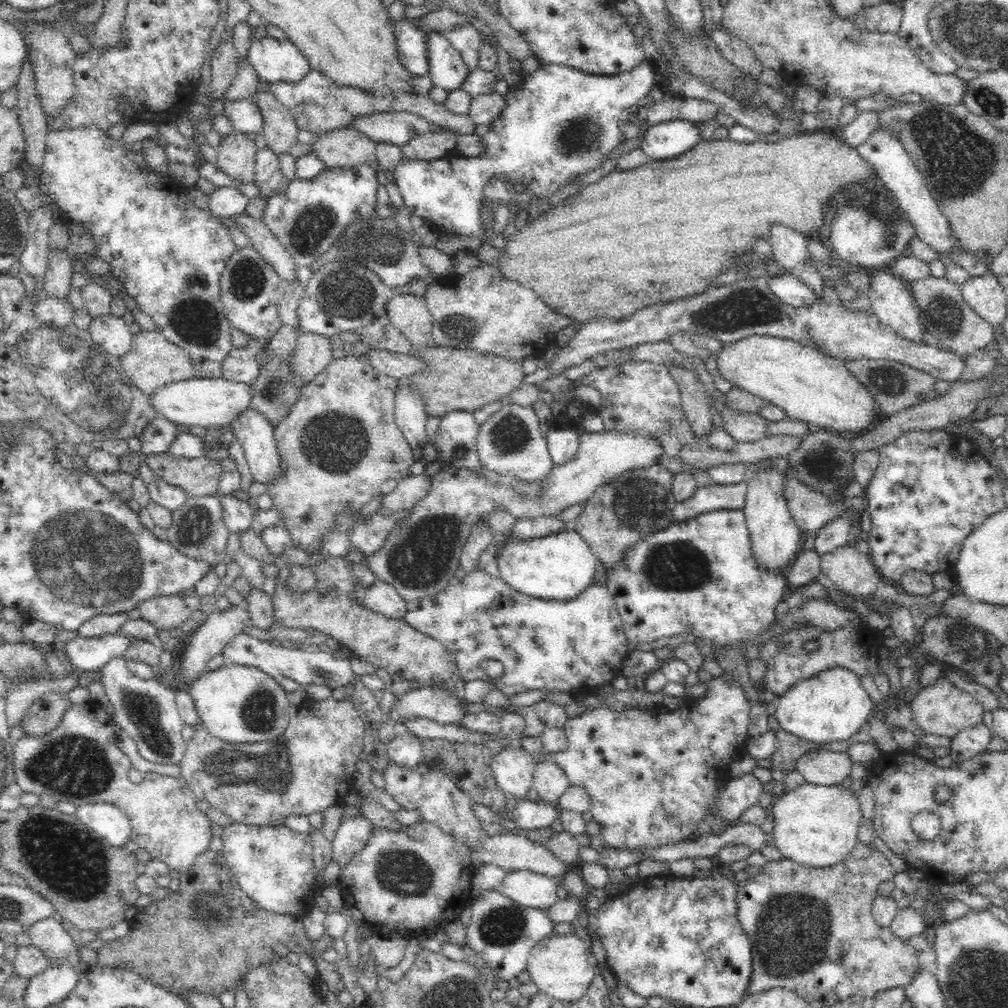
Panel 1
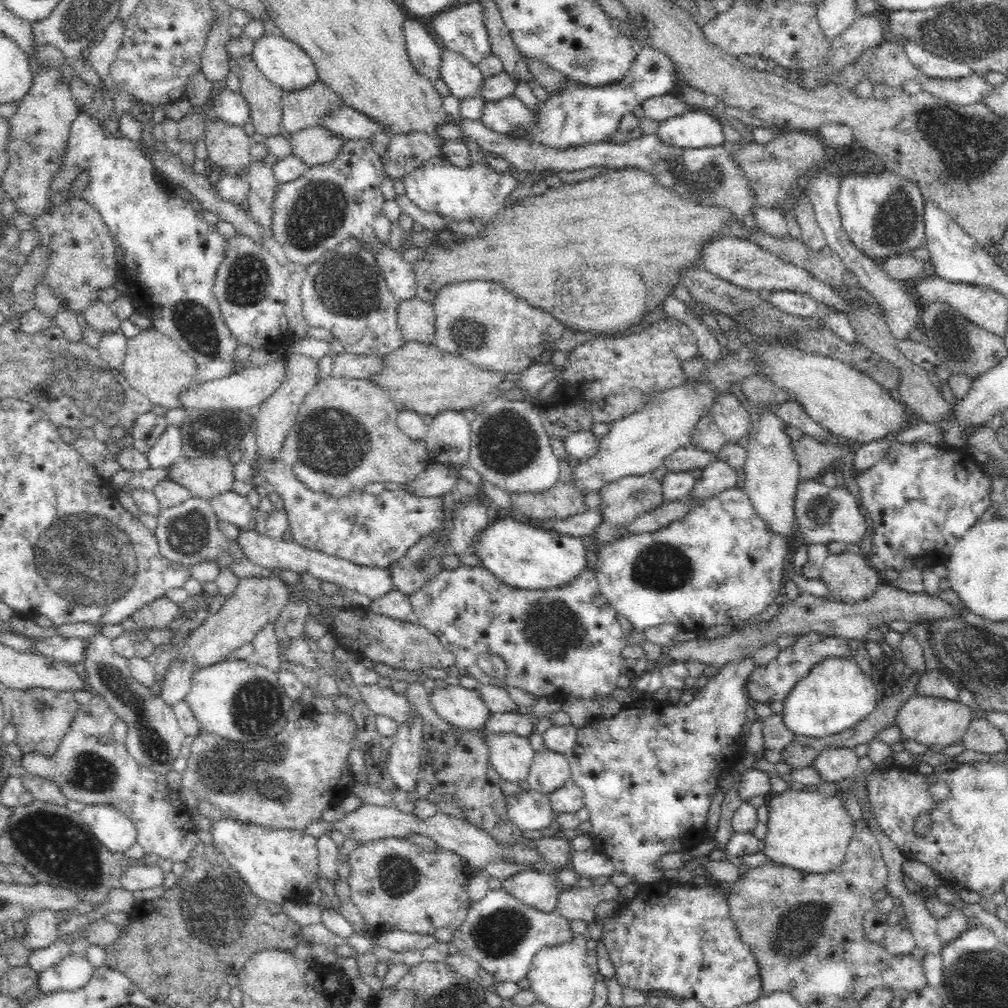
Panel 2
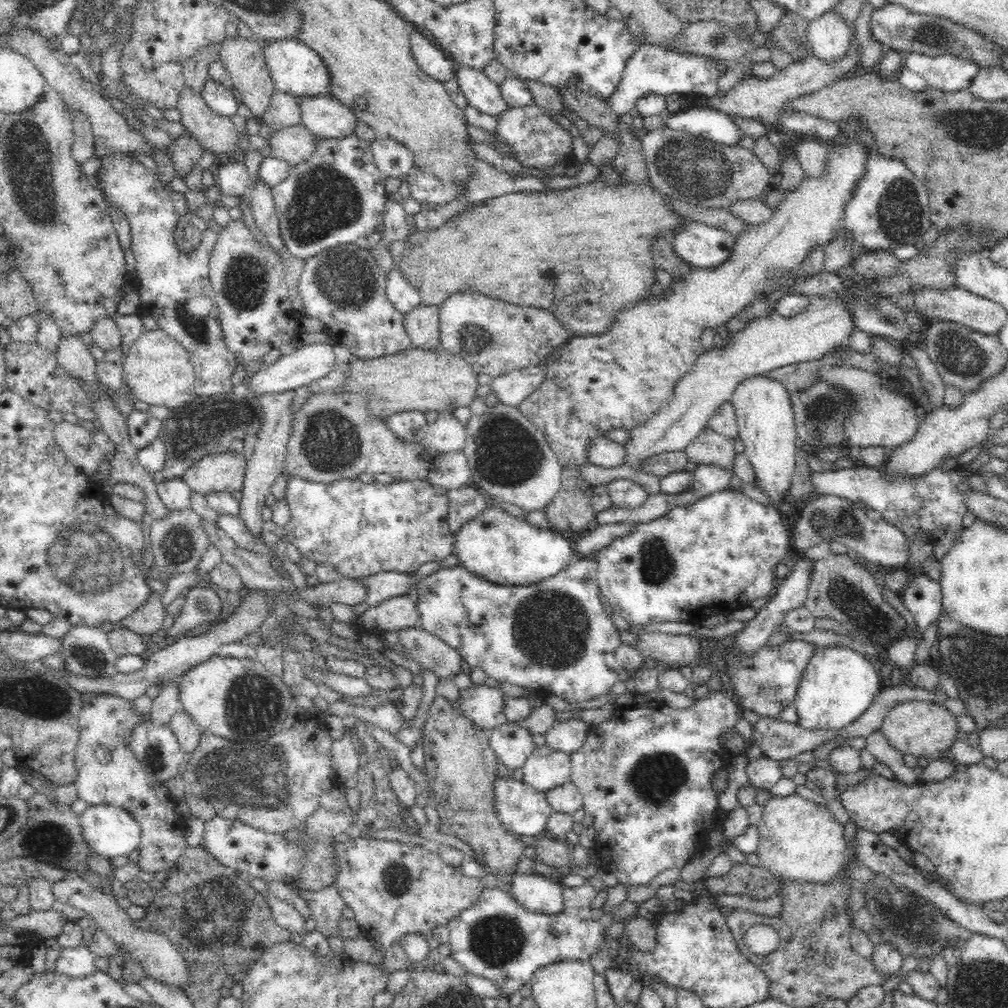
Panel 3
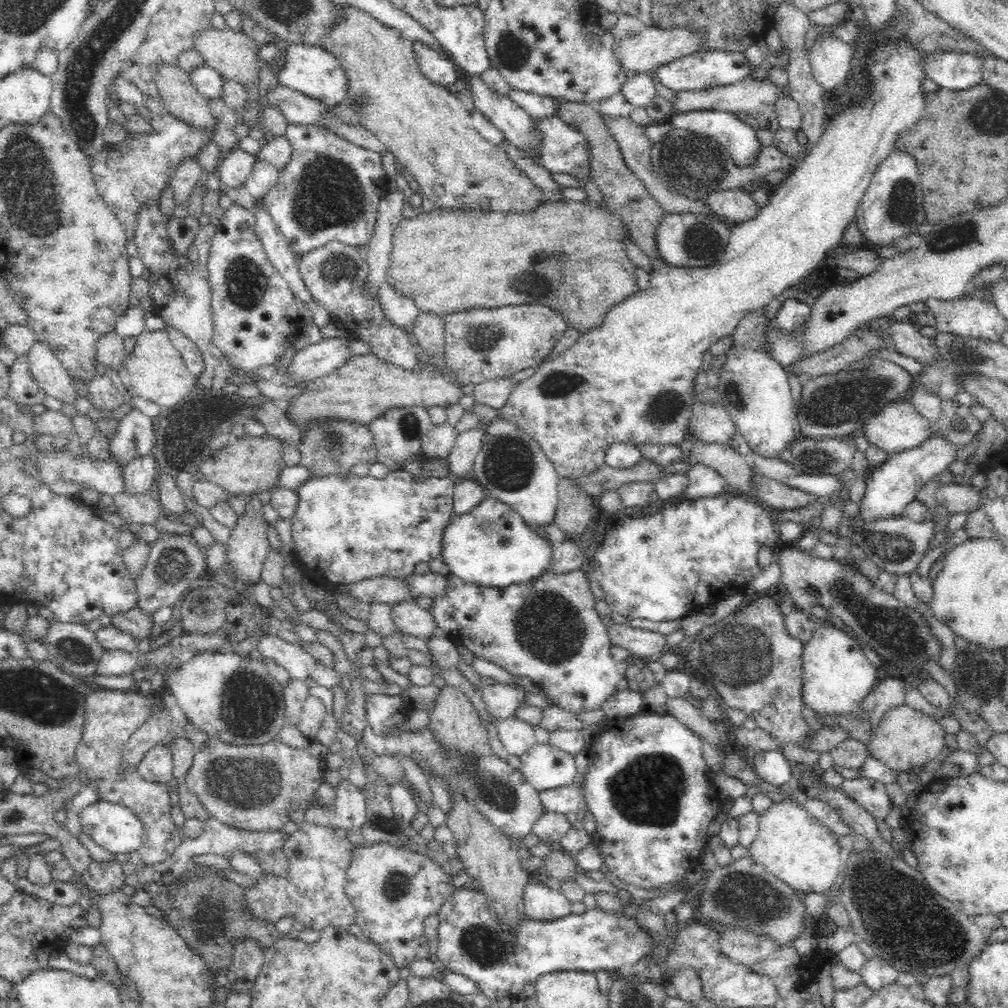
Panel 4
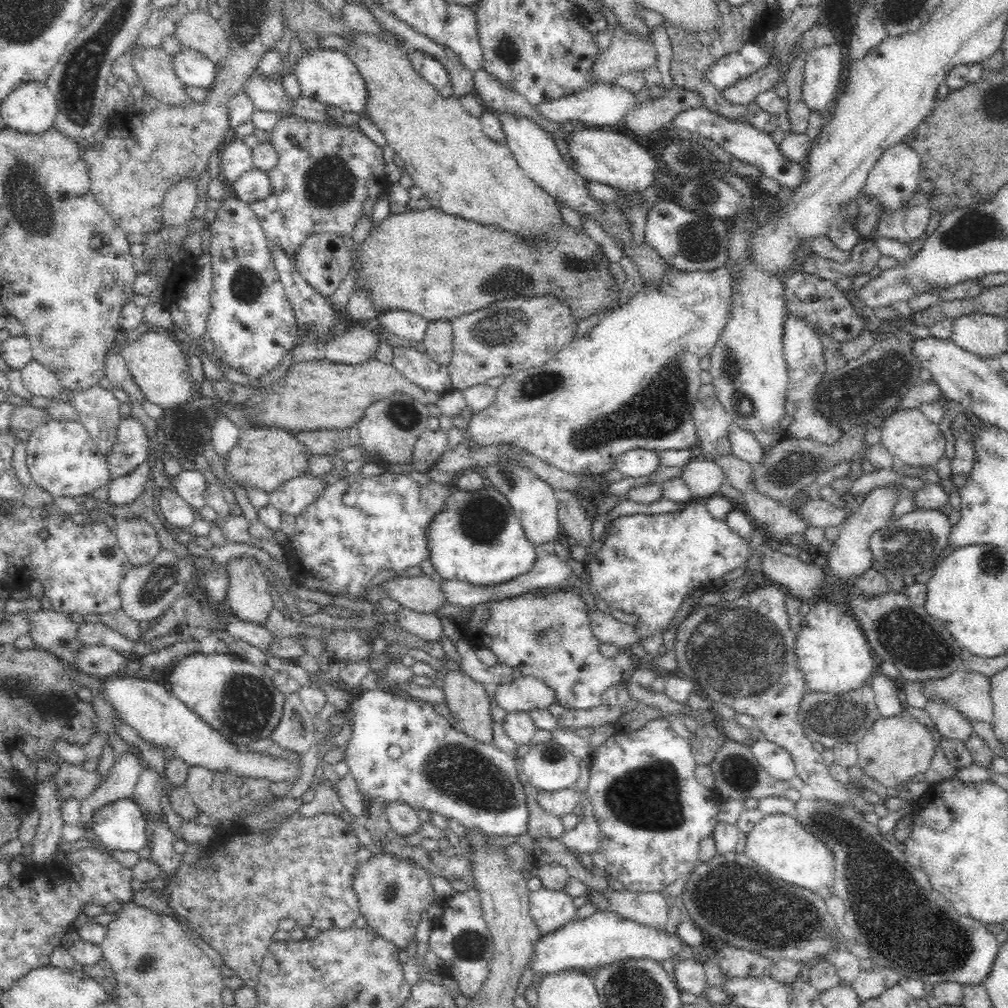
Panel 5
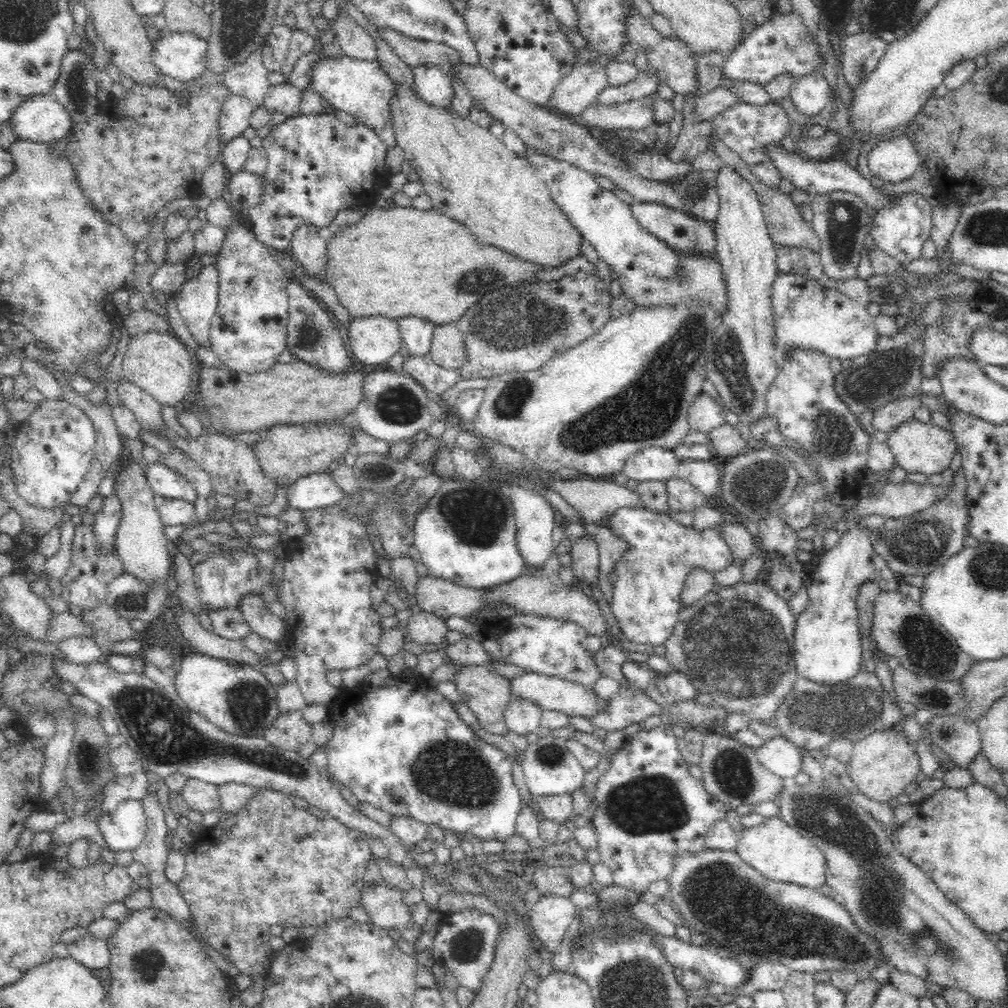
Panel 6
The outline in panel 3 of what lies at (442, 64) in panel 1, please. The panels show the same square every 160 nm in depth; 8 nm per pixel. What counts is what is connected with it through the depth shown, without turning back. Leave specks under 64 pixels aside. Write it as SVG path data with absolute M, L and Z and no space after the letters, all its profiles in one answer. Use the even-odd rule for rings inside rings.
M456 64L454 75L460 92L464 93L468 105L495 117L502 114L502 110L508 108L506 101L500 97L499 86L491 82L482 69Z

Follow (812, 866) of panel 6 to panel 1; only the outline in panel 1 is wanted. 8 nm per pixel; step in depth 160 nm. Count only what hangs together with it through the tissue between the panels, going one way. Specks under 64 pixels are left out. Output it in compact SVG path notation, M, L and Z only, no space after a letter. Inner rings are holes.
M805 783L778 797L778 800L771 804L770 811L775 823L773 830L775 847L781 852L784 859L799 862L804 866L823 868L842 862L858 843L857 835L862 815L858 796L850 787L844 788L841 784L823 786Z

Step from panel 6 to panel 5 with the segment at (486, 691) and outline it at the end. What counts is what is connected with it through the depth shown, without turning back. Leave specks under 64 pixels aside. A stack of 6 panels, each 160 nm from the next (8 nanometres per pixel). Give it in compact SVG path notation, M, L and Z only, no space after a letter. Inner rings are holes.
M444 671L440 677L443 680L444 702L453 719L450 725L478 742L492 743L493 718L490 711L490 699L486 695L487 686L470 679L464 671Z

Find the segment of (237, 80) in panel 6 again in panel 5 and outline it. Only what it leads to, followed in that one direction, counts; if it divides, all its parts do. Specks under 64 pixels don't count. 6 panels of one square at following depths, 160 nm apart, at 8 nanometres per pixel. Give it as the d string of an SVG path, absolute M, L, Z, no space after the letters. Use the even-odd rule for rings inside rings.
M271 76L250 78L243 91L250 97L257 109L275 112L281 117L294 115L292 105L296 98L290 97L281 82L273 80Z

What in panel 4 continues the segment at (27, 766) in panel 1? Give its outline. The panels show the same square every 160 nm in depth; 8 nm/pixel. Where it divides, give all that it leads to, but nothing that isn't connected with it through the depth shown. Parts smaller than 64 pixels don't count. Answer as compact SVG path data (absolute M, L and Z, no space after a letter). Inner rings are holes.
M92 688L92 691L85 695L85 722L84 730L82 730L81 742L76 749L75 758L79 765L80 771L86 773L89 783L93 783L97 789L98 799L121 806L128 807L134 811L135 816L142 822L144 826L143 838L141 846L137 853L144 865L158 864L168 860L177 846L183 841L180 836L180 829L174 825L171 809L171 792L172 788L167 783L152 783L144 780L144 777L138 773L137 767L124 765L122 760L122 749L130 740L130 737L138 728L140 728L150 716L150 706L156 702L156 695L146 696L139 692L132 692L130 689L126 691Z

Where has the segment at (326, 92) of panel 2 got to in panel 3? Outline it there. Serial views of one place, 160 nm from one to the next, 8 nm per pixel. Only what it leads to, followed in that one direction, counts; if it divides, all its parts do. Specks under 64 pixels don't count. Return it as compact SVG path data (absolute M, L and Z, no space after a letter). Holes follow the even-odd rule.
M276 91L272 95L268 110L263 114L262 121L277 131L286 126L300 124L301 116L301 106L297 97Z

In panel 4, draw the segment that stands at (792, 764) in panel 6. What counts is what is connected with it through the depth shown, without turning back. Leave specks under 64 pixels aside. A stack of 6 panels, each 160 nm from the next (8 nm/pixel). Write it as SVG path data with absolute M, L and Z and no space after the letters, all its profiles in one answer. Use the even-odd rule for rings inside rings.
M774 749L759 751L758 756L751 761L751 765L763 782L778 788L782 788L792 779L791 764L780 751Z

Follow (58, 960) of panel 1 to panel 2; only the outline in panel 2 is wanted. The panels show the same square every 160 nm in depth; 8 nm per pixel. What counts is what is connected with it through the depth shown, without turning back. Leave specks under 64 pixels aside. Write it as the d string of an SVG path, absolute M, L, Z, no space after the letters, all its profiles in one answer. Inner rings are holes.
M52 910L34 911L26 919L26 941L29 946L42 948L59 939L58 917Z

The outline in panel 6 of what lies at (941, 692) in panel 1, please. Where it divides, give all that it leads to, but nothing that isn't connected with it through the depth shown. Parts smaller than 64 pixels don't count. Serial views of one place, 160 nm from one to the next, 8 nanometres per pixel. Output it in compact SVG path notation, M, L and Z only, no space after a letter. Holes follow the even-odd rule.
M900 727L874 730L853 743L853 754L847 765L847 774L856 783L858 791L878 802L888 803L902 790L917 780L921 763L916 751L916 742L910 740Z

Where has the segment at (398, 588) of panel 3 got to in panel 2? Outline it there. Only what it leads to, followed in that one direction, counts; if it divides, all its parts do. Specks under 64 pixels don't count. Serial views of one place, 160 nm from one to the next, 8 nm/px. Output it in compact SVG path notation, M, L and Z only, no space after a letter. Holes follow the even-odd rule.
M246 528L240 529L239 537L236 541L240 544L240 548L242 548L246 555L246 560L252 566L257 565L267 570L287 570L296 572L298 575L308 573L310 576L314 576L314 578L322 581L326 587L356 590L360 594L366 594L371 600L384 596L386 592L390 592L393 588L390 571L384 568L362 567L354 564L354 562L330 557L323 552L300 546L292 540L285 540L283 538L274 540L265 534L258 534L254 529Z

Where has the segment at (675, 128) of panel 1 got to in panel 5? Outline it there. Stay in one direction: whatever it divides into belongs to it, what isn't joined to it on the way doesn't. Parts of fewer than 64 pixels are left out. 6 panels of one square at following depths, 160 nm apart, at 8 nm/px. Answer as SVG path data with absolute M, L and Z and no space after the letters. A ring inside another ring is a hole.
M698 107L683 110L679 112L672 122L681 135L697 133L700 136L713 140L718 146L721 146L733 158L746 164L756 166L761 174L776 180L781 186L788 186L790 189L796 188L804 178L806 166L803 162L797 163L788 161L780 151L778 145L772 139L772 136L747 122L737 122L737 119L722 116L709 108Z

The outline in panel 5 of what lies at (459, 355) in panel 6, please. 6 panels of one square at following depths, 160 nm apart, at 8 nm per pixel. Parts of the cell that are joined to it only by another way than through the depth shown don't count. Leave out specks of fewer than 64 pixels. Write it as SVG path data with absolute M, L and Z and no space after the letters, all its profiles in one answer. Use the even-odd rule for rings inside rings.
M448 320L428 321L423 339L424 353L437 364L448 365L453 358L453 327Z

